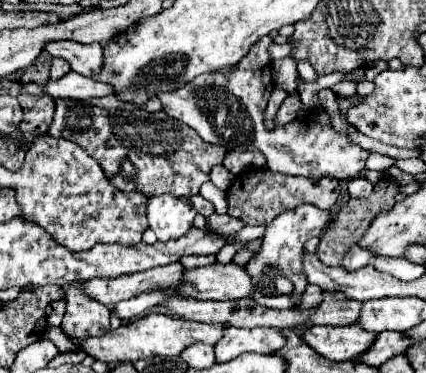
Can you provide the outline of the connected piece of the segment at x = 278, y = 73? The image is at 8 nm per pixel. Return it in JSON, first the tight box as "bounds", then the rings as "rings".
{"bounds":[273,55,297,93],"rings":[[[289,55],[273,63],[273,81],[277,87],[285,89],[287,93],[297,91],[297,67],[295,65],[297,65],[295,59],[291,59]]]}

